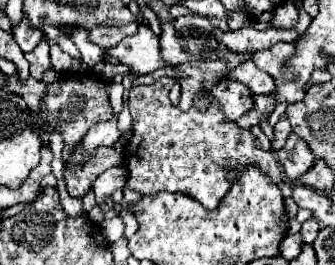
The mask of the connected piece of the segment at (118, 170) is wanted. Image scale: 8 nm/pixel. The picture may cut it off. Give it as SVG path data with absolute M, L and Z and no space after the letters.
M113 167L107 169L105 173L101 173L101 177L97 177L97 181L93 183L93 191L97 195L97 203L103 207L104 211L110 208L105 204L105 197L111 197L111 193L115 189L121 189L125 185L125 169L123 167Z

